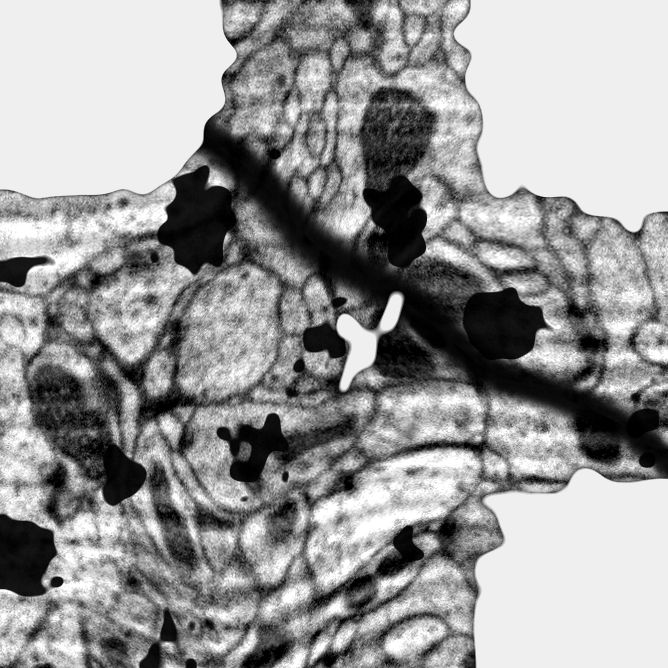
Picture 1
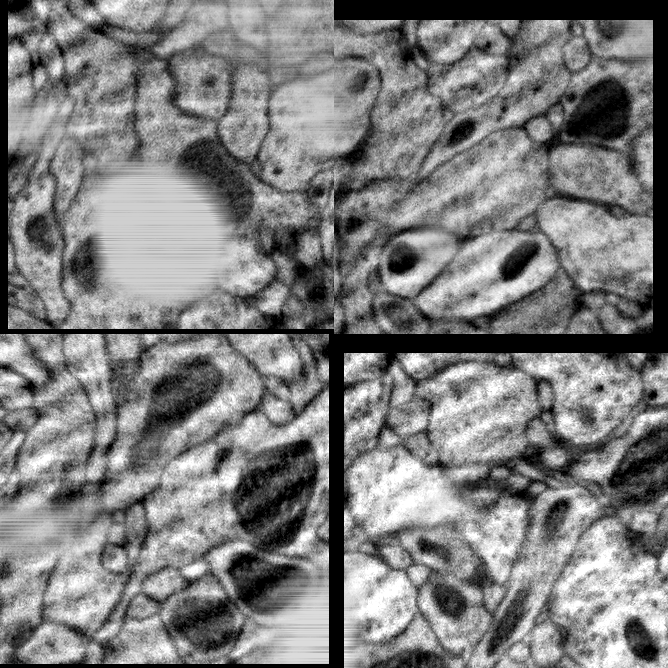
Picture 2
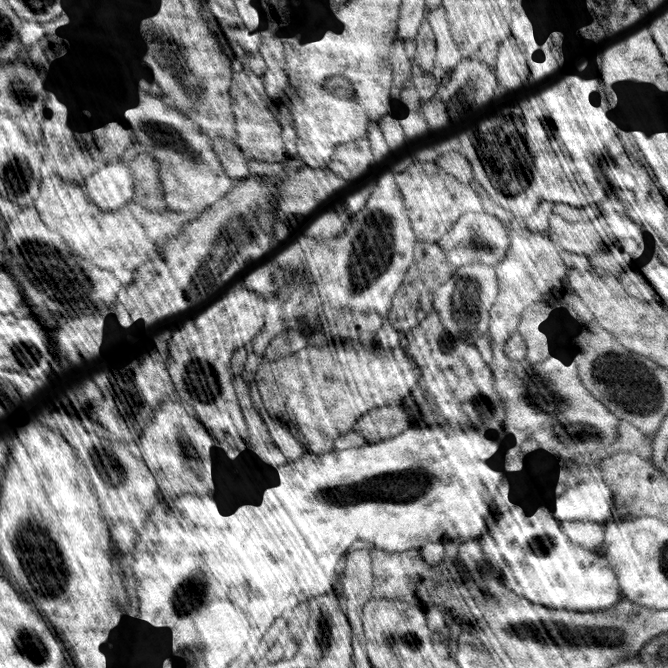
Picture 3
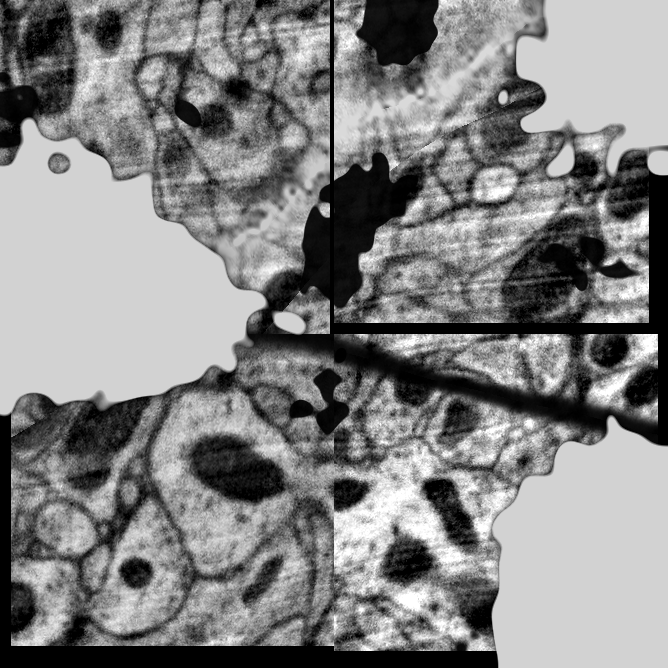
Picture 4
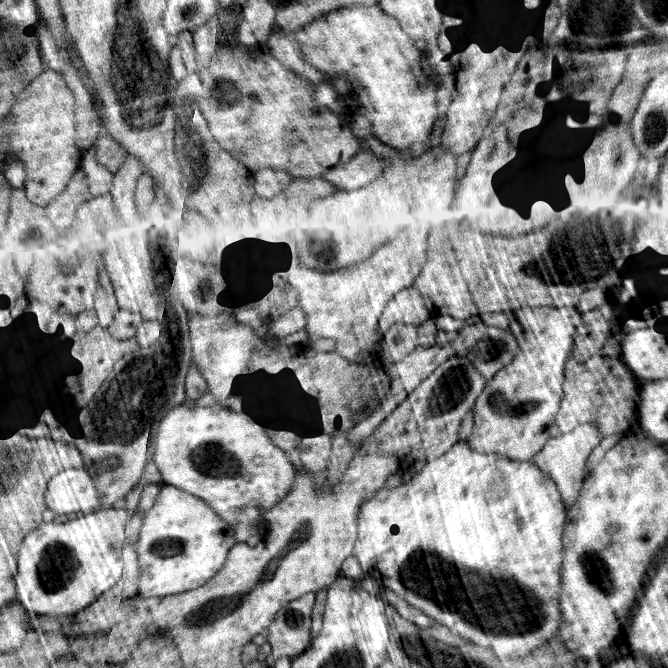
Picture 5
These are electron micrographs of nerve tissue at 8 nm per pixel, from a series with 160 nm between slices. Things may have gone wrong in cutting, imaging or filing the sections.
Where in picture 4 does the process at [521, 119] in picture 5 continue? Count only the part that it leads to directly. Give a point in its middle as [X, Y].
[455, 167]

